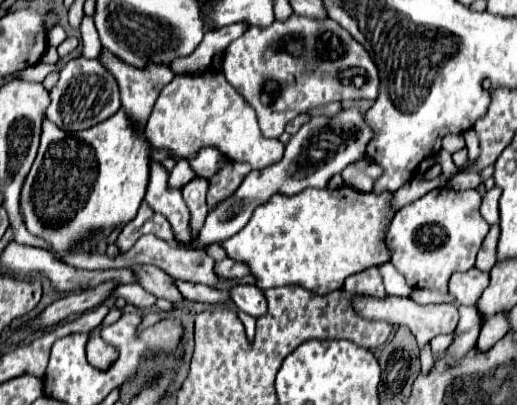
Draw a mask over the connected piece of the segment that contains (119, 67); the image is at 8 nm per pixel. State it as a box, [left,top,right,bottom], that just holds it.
[100,49,176,131]

